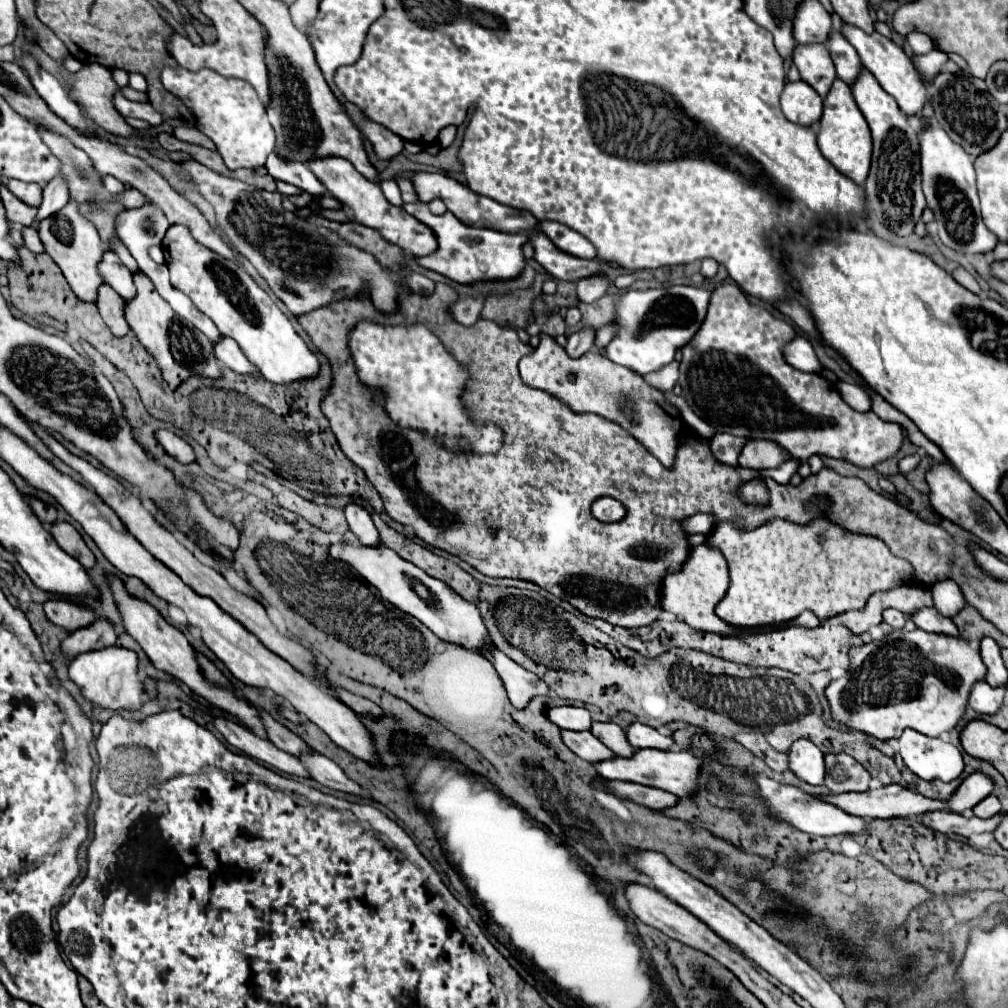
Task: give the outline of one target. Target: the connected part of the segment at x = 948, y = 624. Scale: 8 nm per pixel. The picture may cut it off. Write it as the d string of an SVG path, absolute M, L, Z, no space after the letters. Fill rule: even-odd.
M930 607L930 609L918 609L916 613L910 615L910 619L916 623L916 627L920 627L924 631L944 633L944 635L958 635L958 629L952 623L952 619L944 617L934 607Z

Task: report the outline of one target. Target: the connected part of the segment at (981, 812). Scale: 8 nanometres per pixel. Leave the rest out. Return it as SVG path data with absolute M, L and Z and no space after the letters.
M990 795L990 797L986 797L984 801L980 801L972 811L974 811L976 817L986 819L986 817L994 817L996 813L1000 813L1000 811L1002 811L1002 805L1000 805L1000 801L996 799L996 795Z

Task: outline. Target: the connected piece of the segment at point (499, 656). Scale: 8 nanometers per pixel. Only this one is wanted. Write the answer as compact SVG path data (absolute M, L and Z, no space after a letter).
M494 647L494 649L480 651L480 653L484 657L488 657L488 661L498 671L498 675L504 681L504 687L508 691L508 699L516 709L524 709L536 695L548 695L550 693L548 685L540 677L522 669L518 663L514 663L504 653L500 653L500 649Z

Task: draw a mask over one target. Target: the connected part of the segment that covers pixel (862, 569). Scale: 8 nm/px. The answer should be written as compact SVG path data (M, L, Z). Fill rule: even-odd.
M774 519L752 531L740 531L732 523L722 523L710 533L708 543L716 545L724 553L732 581L726 597L716 607L716 615L722 621L736 627L760 627L760 625L784 623L792 621L802 611L812 611L822 621L828 621L838 613L846 613L850 609L862 609L868 597L880 589L884 591L912 581L912 565L892 555L884 545L884 541L876 537L848 533L824 519L814 521L806 527L794 525L784 519Z

